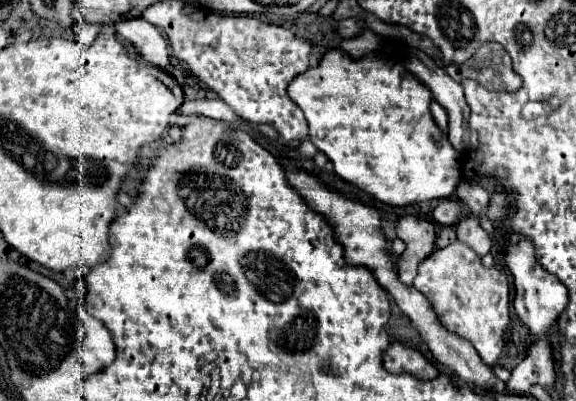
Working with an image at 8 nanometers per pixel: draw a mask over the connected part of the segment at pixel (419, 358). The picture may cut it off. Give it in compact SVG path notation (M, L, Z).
M393 343L383 355L383 367L389 373L409 373L417 379L437 379L439 371L415 349Z

